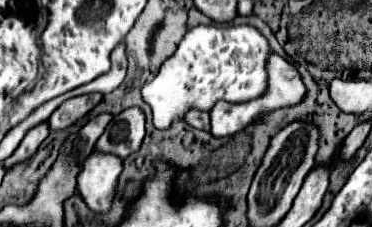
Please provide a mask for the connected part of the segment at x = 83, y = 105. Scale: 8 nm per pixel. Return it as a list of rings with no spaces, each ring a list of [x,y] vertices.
[[[91,93],[91,95],[79,95],[73,99],[67,99],[61,107],[57,107],[53,111],[53,115],[49,117],[49,127],[51,131],[59,131],[65,129],[69,125],[73,125],[75,121],[79,121],[83,115],[87,115],[99,101],[103,99],[103,95],[99,93]]]

